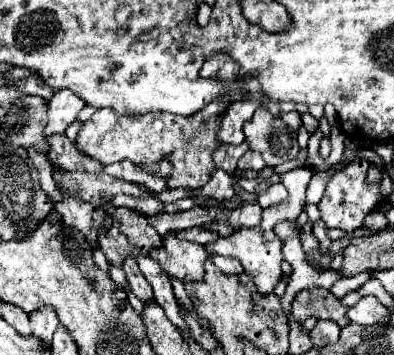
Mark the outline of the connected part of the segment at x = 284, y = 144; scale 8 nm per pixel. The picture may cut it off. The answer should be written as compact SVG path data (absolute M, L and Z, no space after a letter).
M264 105L254 111L248 123L244 123L244 135L250 149L258 151L270 167L298 157L300 147L296 143L296 131L280 117L274 117Z

